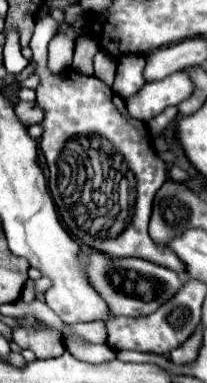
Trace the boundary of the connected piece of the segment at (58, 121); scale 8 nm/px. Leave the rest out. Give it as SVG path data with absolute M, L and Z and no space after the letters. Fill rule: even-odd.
M52 17L36 21L30 49L34 53L32 63L36 65L34 73L40 75L36 101L44 109L44 135L40 137L40 149L50 169L48 187L64 225L76 239L82 239L82 243L104 255L138 257L184 275L180 259L168 247L158 247L148 237L152 199L168 175L164 161L160 161L150 147L146 125L136 119L130 121L128 113L120 113L114 105L116 93L100 79L84 77L70 67L58 75L48 73L46 47L54 37L56 25L58 21ZM68 141L72 141L72 165L62 165L60 157ZM120 179L126 183L126 195L120 195Z

